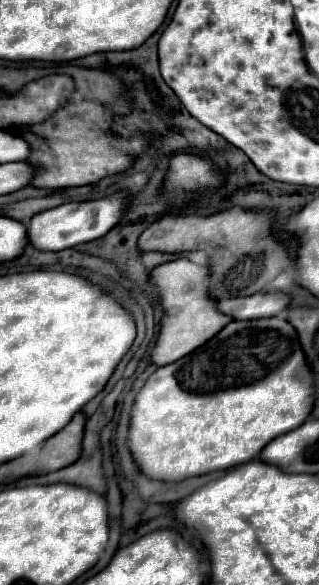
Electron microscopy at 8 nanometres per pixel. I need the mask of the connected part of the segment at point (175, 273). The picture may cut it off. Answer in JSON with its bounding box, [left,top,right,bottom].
[149,259,229,367]

